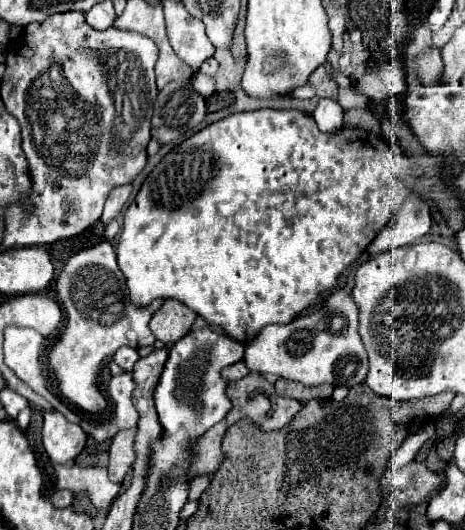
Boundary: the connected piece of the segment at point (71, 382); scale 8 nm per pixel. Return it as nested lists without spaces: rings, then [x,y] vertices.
[[[107,240],[89,250],[73,254],[61,270],[55,282],[55,290],[67,314],[67,324],[59,342],[49,348],[49,362],[59,390],[65,398],[83,410],[101,412],[105,410],[107,402],[97,388],[99,364],[113,356],[121,346],[141,348],[153,344],[155,336],[149,330],[149,320],[155,310],[159,310],[163,300],[155,300],[145,308],[137,308],[129,300],[125,276],[117,266],[115,248]]]

